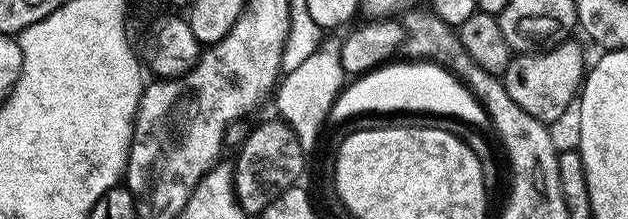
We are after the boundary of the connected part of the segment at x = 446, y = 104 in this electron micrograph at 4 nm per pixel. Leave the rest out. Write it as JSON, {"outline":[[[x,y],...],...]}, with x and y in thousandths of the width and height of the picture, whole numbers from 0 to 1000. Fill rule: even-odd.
{"outline":[[[627,279],[568,347],[543,411],[527,489],[524,548],[545,571],[570,521],[662,511],[723,534],[766,598],[782,584],[774,507],[753,425],[713,315],[683,279]]]}

